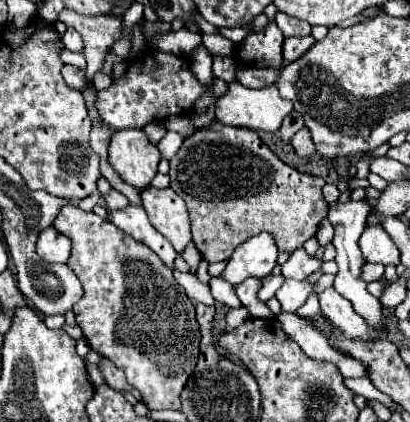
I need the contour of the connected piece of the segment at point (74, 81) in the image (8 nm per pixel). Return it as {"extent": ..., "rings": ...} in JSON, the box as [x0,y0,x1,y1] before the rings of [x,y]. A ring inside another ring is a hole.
{"extent":[62,65,86,89],"rings":[[[64,65],[62,69],[62,75],[66,79],[66,83],[74,89],[82,89],[86,85],[86,77],[84,77],[84,71],[82,69],[76,69],[72,65]]]}

